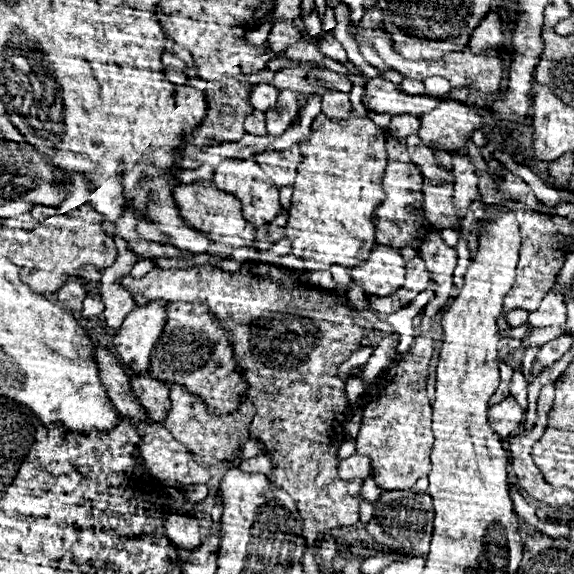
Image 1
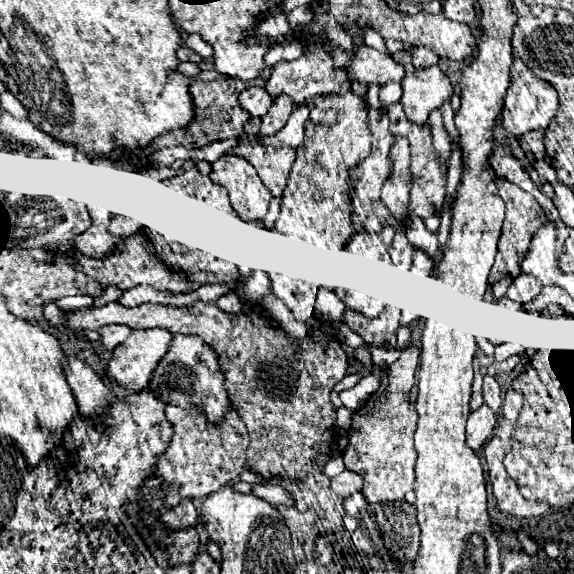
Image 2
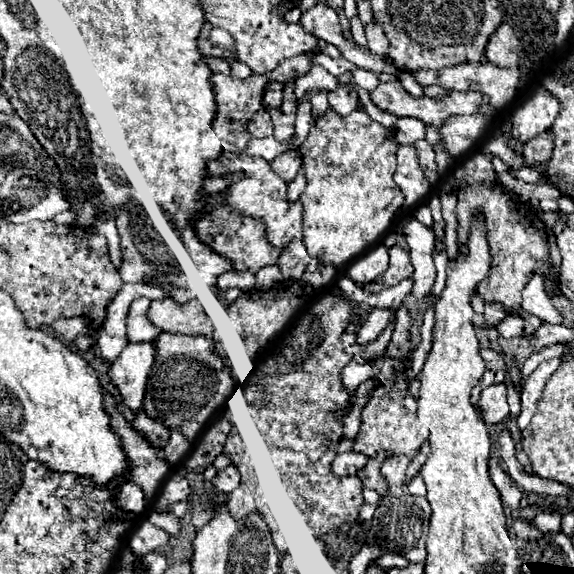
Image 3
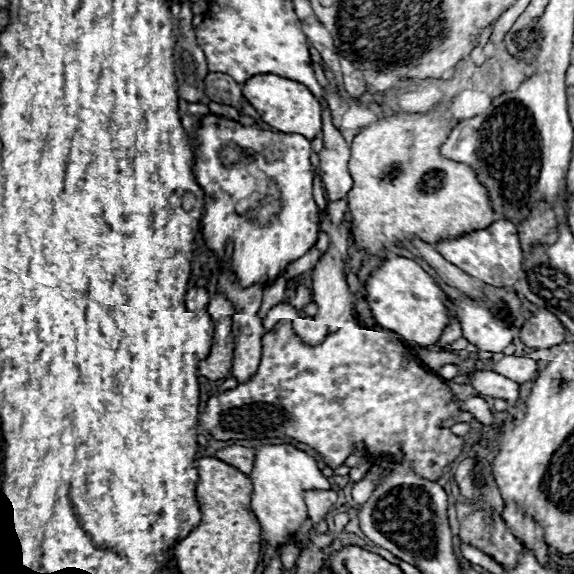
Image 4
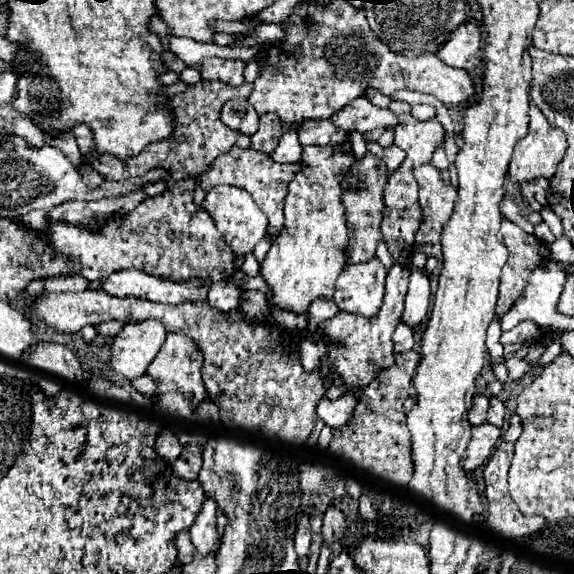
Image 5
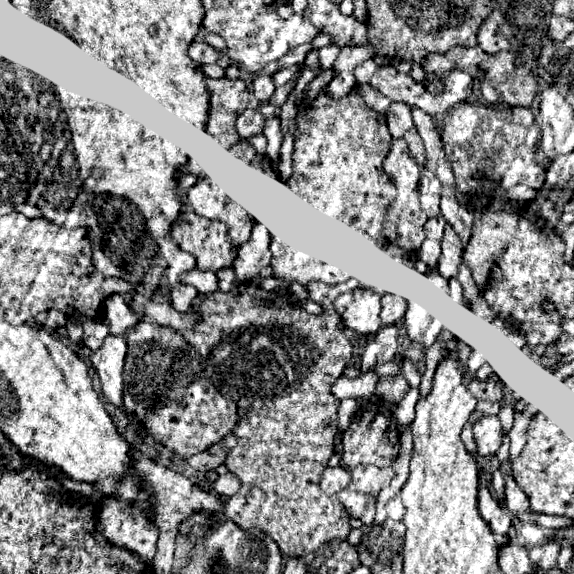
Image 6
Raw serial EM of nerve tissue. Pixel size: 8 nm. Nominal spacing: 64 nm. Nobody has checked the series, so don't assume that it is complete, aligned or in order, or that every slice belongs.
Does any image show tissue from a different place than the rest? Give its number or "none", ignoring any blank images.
4

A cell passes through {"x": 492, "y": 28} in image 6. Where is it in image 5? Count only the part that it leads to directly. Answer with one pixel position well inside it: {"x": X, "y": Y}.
{"x": 462, "y": 49}

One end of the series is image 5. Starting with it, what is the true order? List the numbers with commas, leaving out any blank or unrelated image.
5, 2, 1, 3, 6

